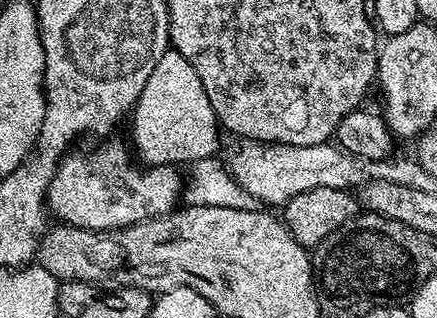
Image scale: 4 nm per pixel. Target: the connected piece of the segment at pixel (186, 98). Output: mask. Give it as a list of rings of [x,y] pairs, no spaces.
[[[165,51],[152,69],[132,109],[130,121],[131,147],[144,166],[189,165],[214,158],[219,153],[217,151],[222,135],[220,123],[207,98],[199,73],[178,51]]]

